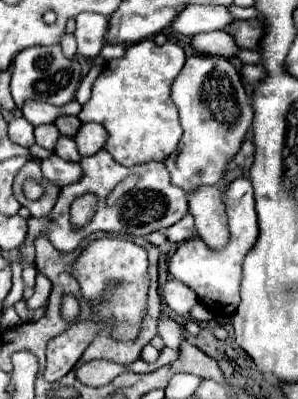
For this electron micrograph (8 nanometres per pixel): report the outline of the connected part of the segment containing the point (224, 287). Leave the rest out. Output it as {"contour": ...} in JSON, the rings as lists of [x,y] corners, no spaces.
{"contour":[[[235,178],[225,194],[225,206],[227,206],[227,218],[229,218],[229,242],[221,250],[209,248],[201,238],[189,238],[185,240],[169,262],[169,272],[183,284],[187,284],[211,312],[221,312],[225,316],[231,316],[237,310],[240,303],[241,264],[243,258],[249,254],[249,250],[255,246],[259,238],[259,226],[257,226],[257,214],[255,214],[255,200],[253,200],[253,188],[247,178]]]}

